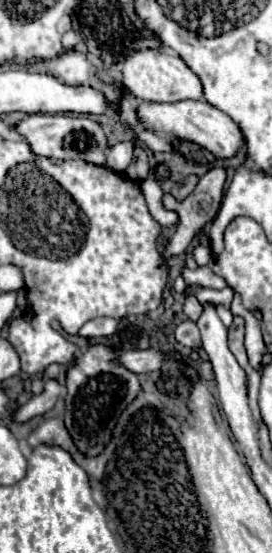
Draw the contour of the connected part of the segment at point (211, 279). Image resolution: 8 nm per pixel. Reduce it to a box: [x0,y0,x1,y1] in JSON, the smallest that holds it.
[183,267,227,289]

